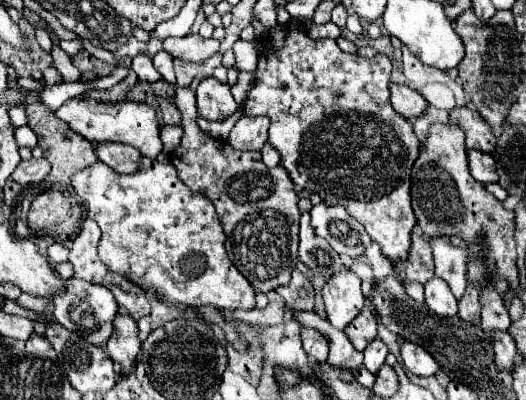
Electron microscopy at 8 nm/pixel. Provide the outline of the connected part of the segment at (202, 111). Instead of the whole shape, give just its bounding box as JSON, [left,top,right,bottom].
[196,78,238,120]

